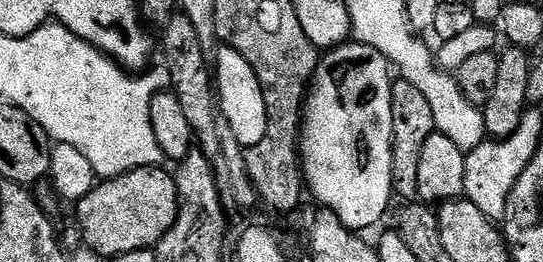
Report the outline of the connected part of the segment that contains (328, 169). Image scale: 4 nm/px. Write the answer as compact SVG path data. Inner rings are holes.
M349 41L343 46L336 46L333 50L327 50L319 57L318 67L310 80L308 93L302 112L302 129L300 131L300 157L302 159L302 172L305 185L323 202L325 209L333 214L355 232L366 232L369 226L374 226L386 214L386 209L390 206L390 198L394 194L392 184L392 144L394 143L394 133L392 132L392 67L390 61L383 56L376 48L366 46L362 42Z

